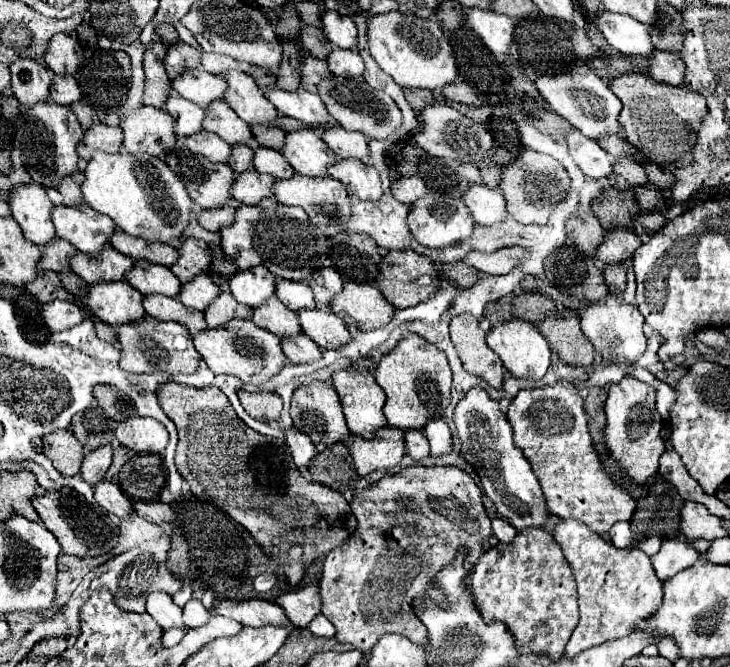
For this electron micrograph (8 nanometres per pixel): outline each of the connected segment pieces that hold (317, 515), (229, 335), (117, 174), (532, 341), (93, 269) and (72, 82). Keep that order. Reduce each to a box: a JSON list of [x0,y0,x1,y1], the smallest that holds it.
[[156,383,356,567],[190,319,288,385],[82,151,192,243],[486,319,550,379],[70,247,132,285],[50,75,80,105]]

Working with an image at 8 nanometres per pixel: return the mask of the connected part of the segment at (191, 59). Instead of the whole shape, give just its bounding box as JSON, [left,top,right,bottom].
[164,41,202,75]

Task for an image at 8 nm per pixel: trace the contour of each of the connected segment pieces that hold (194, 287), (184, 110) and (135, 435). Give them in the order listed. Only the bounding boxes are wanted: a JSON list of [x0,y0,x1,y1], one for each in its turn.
[[178,275,220,311],[166,95,204,137],[116,417,168,453]]

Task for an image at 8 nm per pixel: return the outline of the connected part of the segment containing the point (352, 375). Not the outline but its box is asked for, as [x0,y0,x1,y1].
[332,367,386,439]

